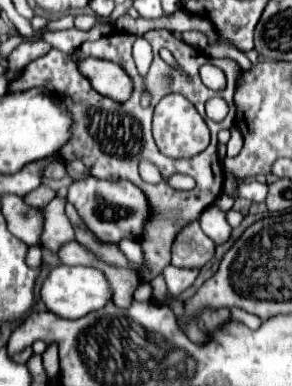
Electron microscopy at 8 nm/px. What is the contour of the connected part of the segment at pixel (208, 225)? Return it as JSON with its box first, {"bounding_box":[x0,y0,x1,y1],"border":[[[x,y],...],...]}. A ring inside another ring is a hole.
{"bounding_box":[198,208,232,245],"border":[[[206,208],[198,220],[204,233],[208,233],[208,237],[210,237],[216,245],[228,241],[232,229],[230,229],[230,225],[228,225],[222,217],[216,217],[216,219],[214,219],[213,213],[210,213],[208,217],[208,208]],[[222,225],[224,225],[224,227],[222,227]]]}

